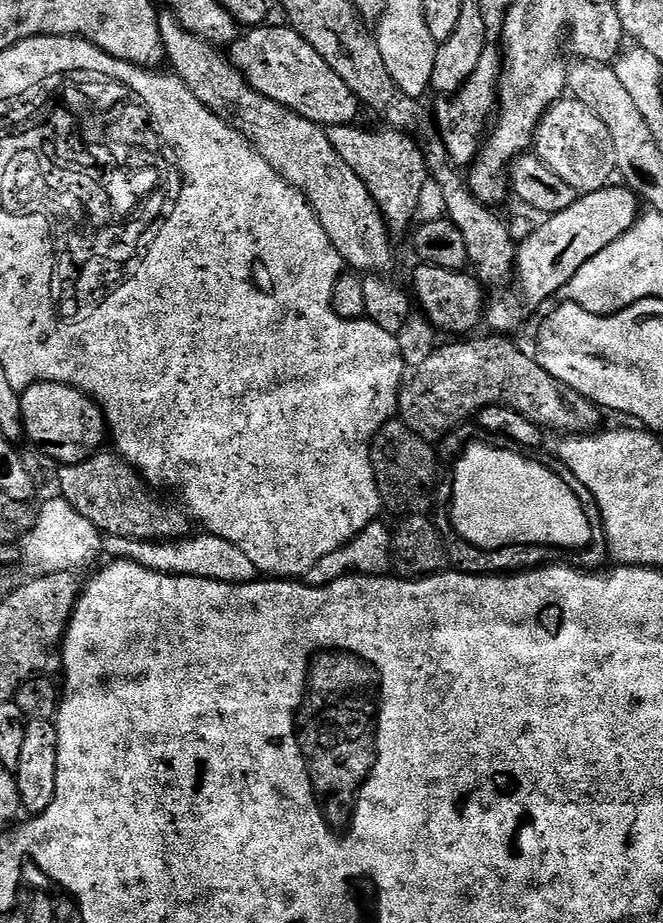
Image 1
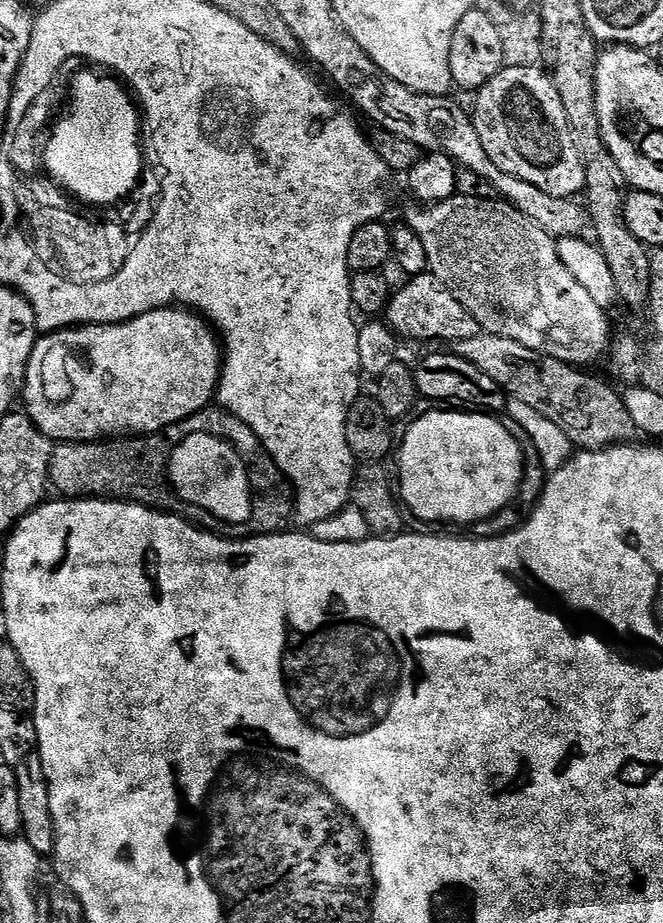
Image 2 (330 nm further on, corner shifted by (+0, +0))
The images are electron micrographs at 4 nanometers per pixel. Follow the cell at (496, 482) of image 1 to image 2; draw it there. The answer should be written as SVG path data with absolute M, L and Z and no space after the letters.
M456 411L460 412L428 412L411 424L404 436L402 448L400 450L399 447L398 450L398 490L403 505L418 519L469 526L486 520L511 505L517 497L516 492L526 469L523 445L506 430L501 419L484 412Z

